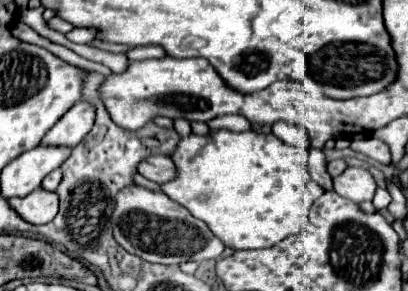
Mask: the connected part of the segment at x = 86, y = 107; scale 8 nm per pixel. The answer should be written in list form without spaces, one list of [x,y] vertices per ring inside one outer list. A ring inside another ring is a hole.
[[[88,101],[76,103],[58,123],[52,127],[46,137],[44,145],[78,145],[86,133],[90,133],[96,119],[96,109]]]

